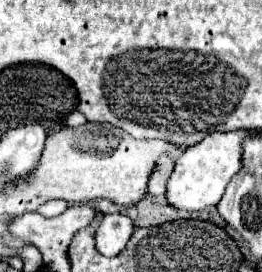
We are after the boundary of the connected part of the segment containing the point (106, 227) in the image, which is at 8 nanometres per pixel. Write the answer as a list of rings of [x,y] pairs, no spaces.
[[[108,214],[94,234],[96,250],[104,256],[118,254],[126,246],[126,242],[130,240],[130,234],[134,232],[134,228],[136,226],[128,216]]]

